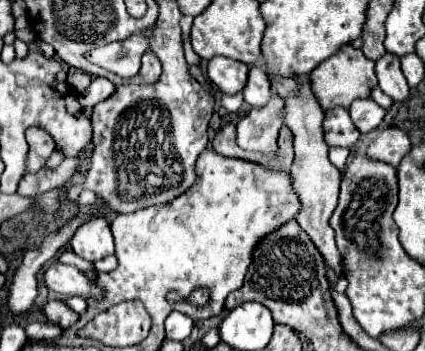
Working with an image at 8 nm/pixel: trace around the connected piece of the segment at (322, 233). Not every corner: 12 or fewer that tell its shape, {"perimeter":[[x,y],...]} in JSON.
{"perimeter":[[307,76],[285,98],[293,132],[295,220],[337,278],[341,252],[329,218],[341,172],[327,158],[323,110]]}

